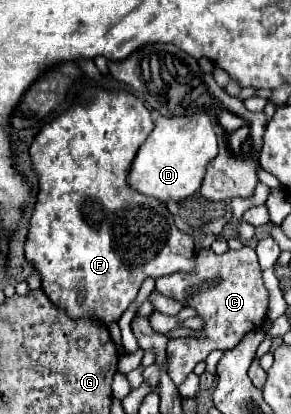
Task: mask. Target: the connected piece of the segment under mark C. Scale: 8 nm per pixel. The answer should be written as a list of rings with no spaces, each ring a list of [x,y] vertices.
[[[242,247],[240,251],[226,251],[224,255],[216,255],[212,249],[200,249],[196,255],[194,273],[164,275],[156,279],[154,289],[196,309],[206,321],[206,337],[186,337],[168,341],[168,375],[176,385],[180,385],[194,371],[194,367],[208,357],[210,351],[228,351],[236,347],[248,331],[262,327],[268,311],[268,291],[262,281],[262,271],[256,253],[250,247]]]

